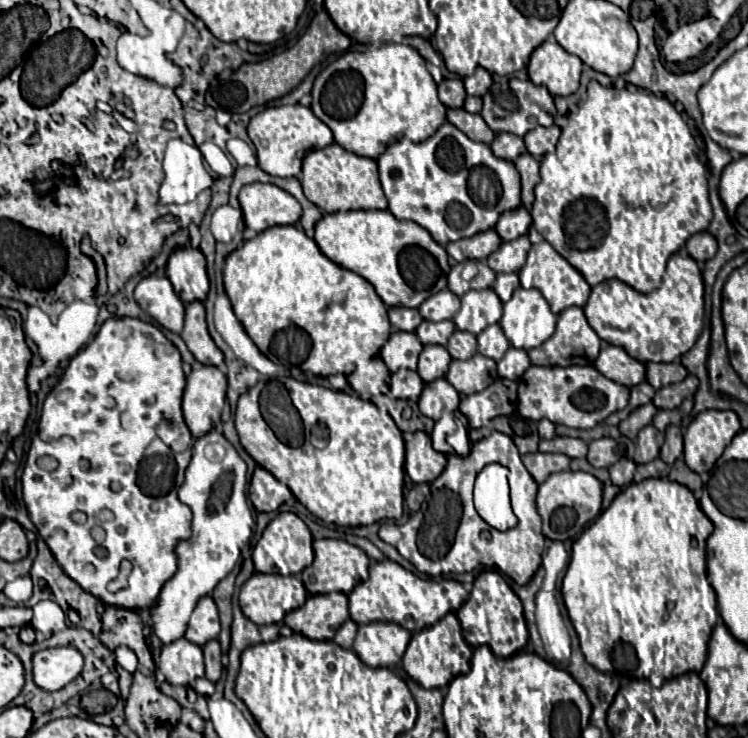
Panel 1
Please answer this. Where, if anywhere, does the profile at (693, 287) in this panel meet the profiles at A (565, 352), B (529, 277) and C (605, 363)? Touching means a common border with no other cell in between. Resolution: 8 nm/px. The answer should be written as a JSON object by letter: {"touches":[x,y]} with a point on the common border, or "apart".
{"A":{"touches":[591,326]},"B":{"touches":[588,298]},"C":{"touches":[625,352]}}

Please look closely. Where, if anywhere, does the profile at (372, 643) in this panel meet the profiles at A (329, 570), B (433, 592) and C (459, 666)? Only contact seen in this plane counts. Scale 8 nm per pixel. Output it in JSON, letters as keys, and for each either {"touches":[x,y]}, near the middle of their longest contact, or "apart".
{"A":"apart","B":{"touches":[387,622]},"C":{"touches":[405,649]}}

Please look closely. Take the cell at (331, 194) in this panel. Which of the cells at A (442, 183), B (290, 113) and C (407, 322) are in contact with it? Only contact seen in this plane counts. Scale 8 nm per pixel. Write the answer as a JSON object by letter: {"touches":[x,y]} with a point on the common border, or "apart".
{"A":{"touches":[378,173]},"B":{"touches":[309,152]},"C":"apart"}

